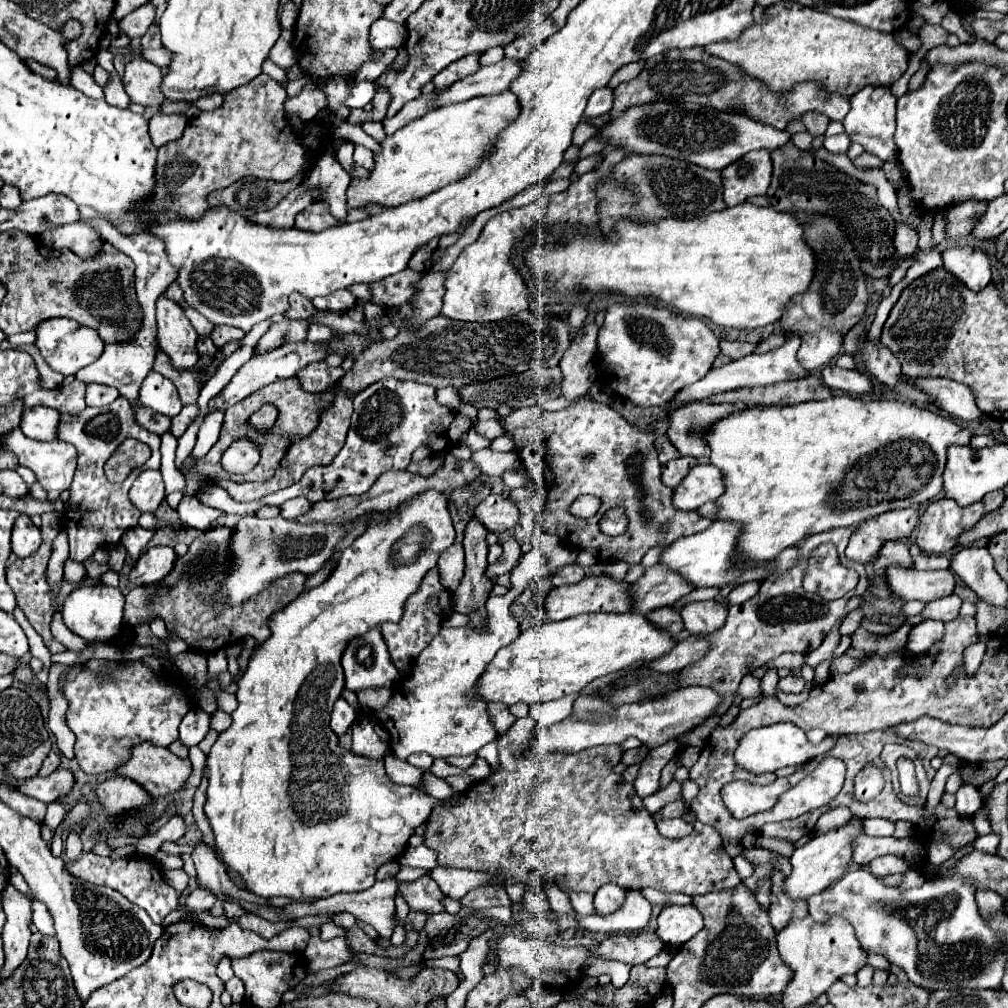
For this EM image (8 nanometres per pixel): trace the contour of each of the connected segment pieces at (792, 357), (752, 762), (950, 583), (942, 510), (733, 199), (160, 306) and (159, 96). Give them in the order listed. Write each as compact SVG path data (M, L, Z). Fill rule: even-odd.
M789 336L783 346L775 348L771 352L765 352L765 354L749 354L745 358L739 358L735 362L729 362L723 368L713 368L705 378L701 378L693 386L685 386L685 390L681 390L681 394L677 394L677 398L673 402L683 404L683 402L693 402L693 400L703 400L703 398L711 396L711 394L737 390L741 386L761 386L761 384L777 384L777 382L785 382L785 380L801 380L801 378L807 378L809 372L797 362L799 342L801 340L797 336Z
M781 722L781 724L771 724L771 726L765 726L765 728L751 730L751 734L741 738L739 748L735 750L735 760L737 760L737 764L741 768L751 770L755 774L775 772L775 770L785 768L785 766L805 764L811 758L825 754L829 748L835 746L835 740L837 740L835 736L827 736L821 744L811 744L807 740L807 734L801 728L797 728L797 726L789 724L789 722Z
M889 566L887 582L893 594L905 602L909 600L931 602L953 594L957 578L951 570L921 572L921 570L903 570L901 566Z
M997 490L997 492L993 492L993 494L987 494L981 502L975 502L975 504L971 504L971 506L957 506L953 500L947 500L947 498L943 498L943 500L937 500L937 502L933 502L929 508L927 508L927 512L921 516L921 522L919 522L919 528L917 528L917 546L921 548L921 550L925 550L925 552L933 552L933 554L947 554L947 552L951 552L955 546L957 546L957 540L959 540L959 536L965 532L965 530L969 530L969 528L973 528L985 514L989 514L989 512L995 512L997 508L1001 508L1001 504L1003 504L1003 500L1005 500L1005 494L1001 494L1001 490Z
M753 150L721 170L723 198L727 206L737 206L751 196L767 192L771 182L771 156L769 150Z
M159 296L157 300L157 344L161 352L165 352L171 360L171 366L175 370L191 370L197 364L199 352L197 352L197 332L193 330L191 322L185 318L185 312L175 302L169 302L165 296Z
M135 56L123 74L123 88L129 94L131 102L145 107L143 117L149 121L160 111L164 96L157 86L161 84L161 70L151 62Z

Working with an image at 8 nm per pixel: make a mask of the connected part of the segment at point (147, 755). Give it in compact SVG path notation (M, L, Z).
M141 744L133 750L131 760L117 770L117 774L125 774L137 784L145 786L145 790L159 796L173 796L183 790L193 766L189 760L177 758L167 748L157 748L153 744Z

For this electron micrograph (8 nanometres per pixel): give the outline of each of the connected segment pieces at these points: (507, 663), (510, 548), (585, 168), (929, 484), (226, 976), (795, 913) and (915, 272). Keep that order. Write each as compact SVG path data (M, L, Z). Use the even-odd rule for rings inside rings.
M583 614L573 616L569 620L561 622L543 622L539 626L533 626L529 630L523 630L517 640L513 640L509 646L501 648L495 658L487 664L485 672L481 674L477 682L477 696L481 700L489 702L503 702L505 706L513 706L517 702L525 704L537 704L537 702L549 702L563 698L567 694L581 692L589 682L593 682L599 676L607 676L613 672L621 672L637 662L649 662L653 658L659 658L661 654L667 654L671 646L675 644L673 636L669 632L663 632L655 628L645 616L639 614Z
M511 536L509 540L505 540L501 546L503 546L503 554L501 554L499 562L497 562L497 564L491 564L491 566L487 568L487 574L489 574L491 578L497 578L497 576L501 576L501 574L511 572L511 570L515 568L515 564L517 564L519 556L521 556L521 544L519 544L513 536Z
M593 156L593 158L587 158L587 160L579 160L579 162L575 162L573 172L575 172L577 176L581 176L581 174L585 174L585 172L589 172L589 170L595 170L595 166L597 166L599 160L601 160L601 156Z
M833 396L821 402L805 402L797 406L751 406L747 410L733 412L713 426L703 436L711 448L711 464L717 466L725 478L725 494L715 502L717 520L731 520L741 526L741 538L737 542L737 562L771 562L785 548L801 544L807 536L833 530L837 526L857 526L869 518L875 518L887 510L917 506L943 488L941 474L945 468L945 454L951 444L969 444L973 432L969 428L957 428L955 422L917 408L909 402L897 400L861 400L853 396ZM851 468L875 474L877 502L865 508L839 510L827 504L827 498L837 492L845 474Z
M223 958L223 960L219 962L216 968L216 974L224 983L234 976L229 958Z
M775 868L773 870L771 908L769 908L769 920L771 920L771 926L775 928L775 932L779 932L781 928L785 928L791 920L805 918L809 914L807 902L793 902L793 900L785 898L785 894L781 894L781 882L783 882L783 878L785 876Z
M921 250L917 256L915 256L915 264L907 270L907 284L911 284L913 280L925 276L927 272L931 270L937 270L943 266L943 258L941 258L941 252L937 250Z

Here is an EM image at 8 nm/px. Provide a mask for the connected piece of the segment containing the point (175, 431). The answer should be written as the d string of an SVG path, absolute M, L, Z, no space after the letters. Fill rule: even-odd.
M191 404L191 406L183 406L183 410L171 418L171 426L169 426L169 432L175 436L175 438L181 438L183 432L187 430L187 426L197 418L199 414L199 406L197 404Z

